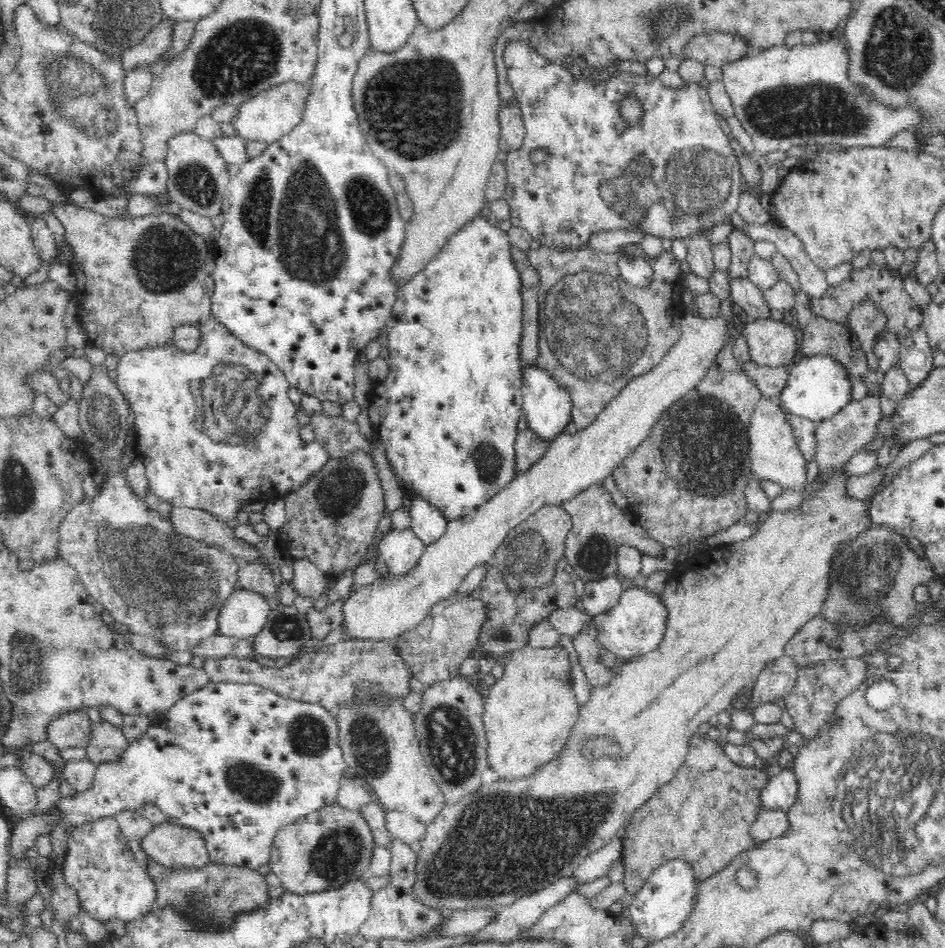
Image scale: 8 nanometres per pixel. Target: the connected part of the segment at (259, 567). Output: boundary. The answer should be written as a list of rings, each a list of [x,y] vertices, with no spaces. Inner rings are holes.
[[[264,563],[248,564],[244,568],[236,570],[238,588],[246,588],[264,594],[266,599],[272,604],[277,596],[277,587],[274,584],[272,571]]]

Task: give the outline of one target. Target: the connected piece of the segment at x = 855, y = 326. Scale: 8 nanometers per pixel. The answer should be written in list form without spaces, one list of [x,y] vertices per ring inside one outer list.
[[[863,301],[853,305],[849,309],[849,316],[845,325],[857,334],[862,345],[862,349],[866,352],[866,360],[868,360],[868,368],[870,370],[878,370],[878,359],[874,354],[873,341],[875,334],[880,333],[883,328],[887,327],[887,317],[884,312],[879,309],[872,301]]]

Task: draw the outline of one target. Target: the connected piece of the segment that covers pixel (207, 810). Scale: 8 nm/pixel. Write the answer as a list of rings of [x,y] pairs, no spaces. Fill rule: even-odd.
[[[209,682],[200,690],[191,692],[176,700],[161,718],[155,719],[148,728],[134,740],[128,740],[124,752],[114,760],[102,760],[96,765],[92,786],[88,790],[75,794],[74,797],[61,797],[52,808],[58,808],[66,822],[64,828],[80,827],[85,823],[96,822],[105,817],[114,817],[123,811],[141,811],[145,804],[156,805],[170,824],[190,828],[201,834],[205,843],[210,863],[224,863],[237,867],[248,866],[258,869],[270,862],[271,848],[278,830],[286,825],[296,823],[301,817],[307,816],[326,805],[332,805],[337,800],[340,782],[350,774],[344,760],[342,749],[338,745],[338,725],[336,717],[322,705],[310,704],[286,698],[273,690],[257,684],[238,684],[226,682]]]

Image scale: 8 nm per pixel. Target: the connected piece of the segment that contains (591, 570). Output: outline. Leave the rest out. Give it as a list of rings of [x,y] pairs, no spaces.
[[[602,484],[589,486],[560,505],[571,516],[573,522],[573,528],[566,536],[564,558],[567,559],[568,566],[575,577],[579,577],[584,583],[615,576],[617,572],[616,544],[632,545],[642,554],[665,557],[666,549],[662,544],[648,537],[647,532],[636,524],[632,514],[620,510]]]

